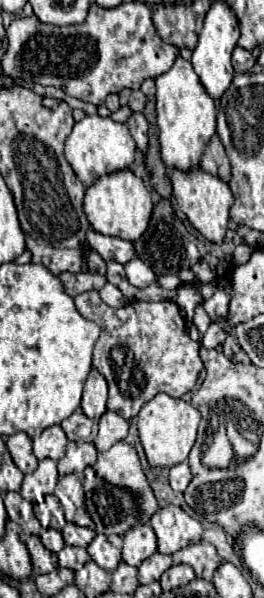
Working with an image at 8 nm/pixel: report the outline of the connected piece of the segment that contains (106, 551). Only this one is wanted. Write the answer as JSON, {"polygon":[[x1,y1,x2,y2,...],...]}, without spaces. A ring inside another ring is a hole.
{"polygon":[[97,534,95,540,87,546,87,552,97,566,101,566,107,572,113,572,121,562,121,546,123,546,121,536]]}

